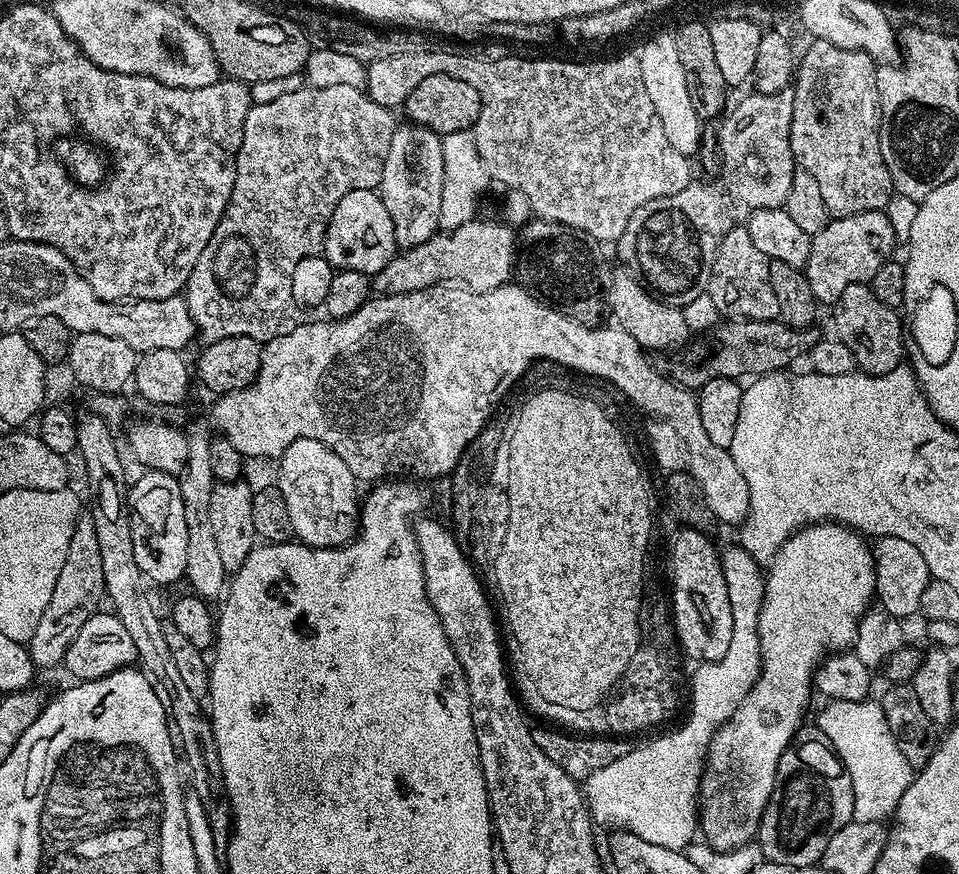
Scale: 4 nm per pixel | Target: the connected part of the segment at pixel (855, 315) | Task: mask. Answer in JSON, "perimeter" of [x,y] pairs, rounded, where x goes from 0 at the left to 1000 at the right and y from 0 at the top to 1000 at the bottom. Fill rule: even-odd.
{"perimeter":[[[905,325],[882,327],[872,342],[868,366],[872,370],[872,388],[886,396],[894,422],[906,430],[919,430],[932,423],[944,411],[943,384],[941,383],[941,362],[937,356],[917,341],[911,341],[911,332]]]}

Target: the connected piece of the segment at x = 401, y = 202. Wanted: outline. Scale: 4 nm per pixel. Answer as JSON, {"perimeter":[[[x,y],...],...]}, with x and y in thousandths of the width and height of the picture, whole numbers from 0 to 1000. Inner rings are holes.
{"perimeter":[[[418,141],[407,158],[407,176],[403,176],[394,216],[398,231],[403,231],[407,254],[411,254],[414,285],[440,281],[460,264],[462,203],[461,157],[439,142]]]}

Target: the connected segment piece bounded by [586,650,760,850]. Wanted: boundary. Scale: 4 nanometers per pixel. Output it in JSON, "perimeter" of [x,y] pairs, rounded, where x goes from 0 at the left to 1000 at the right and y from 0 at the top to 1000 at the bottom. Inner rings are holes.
{"perimeter":[[[757,744],[753,753],[727,764],[722,773],[722,816],[706,838],[697,838],[668,856],[656,855],[644,872],[636,872],[636,876],[628,876],[613,888],[613,928],[623,944],[639,943],[639,949],[665,954],[682,968],[710,973],[728,957],[730,889],[734,887],[738,850],[782,794],[792,773],[792,746]]]}

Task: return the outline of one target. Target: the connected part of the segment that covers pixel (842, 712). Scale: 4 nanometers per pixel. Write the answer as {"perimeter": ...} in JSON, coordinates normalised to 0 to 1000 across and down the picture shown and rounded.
{"perimeter":[[[912,800],[882,803],[869,801],[851,819],[854,841],[872,859],[891,899],[891,931],[895,941],[922,941],[934,929],[941,908],[949,899],[953,882],[928,838],[921,810]]]}

